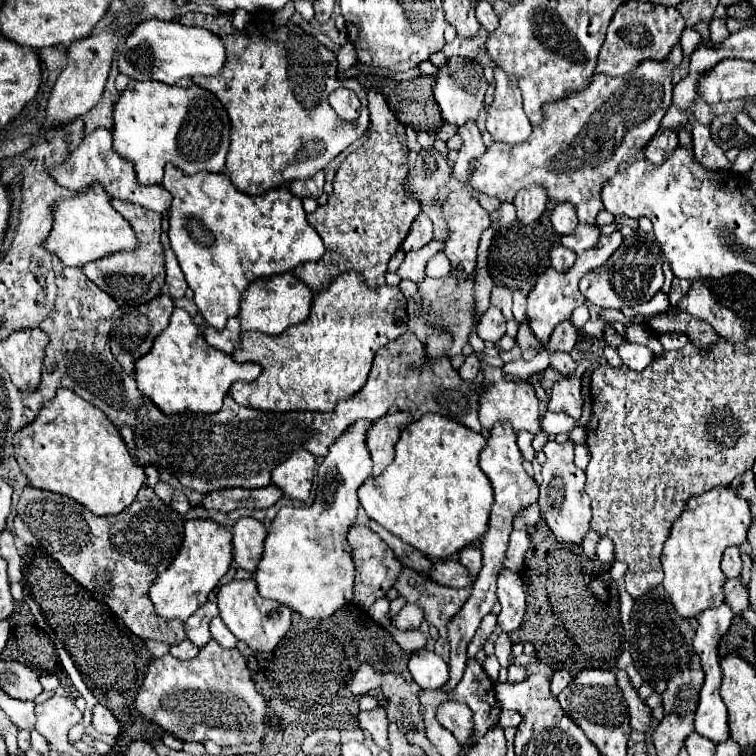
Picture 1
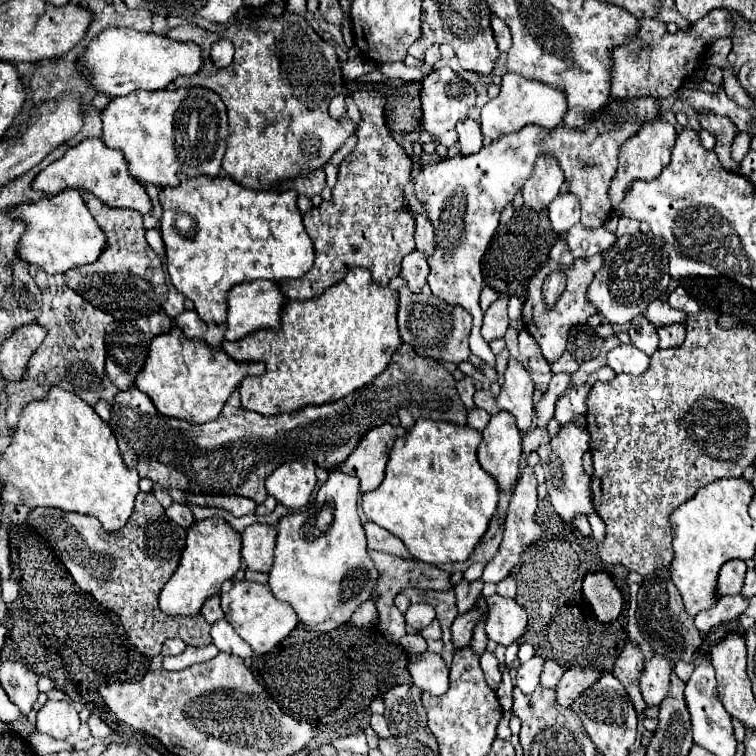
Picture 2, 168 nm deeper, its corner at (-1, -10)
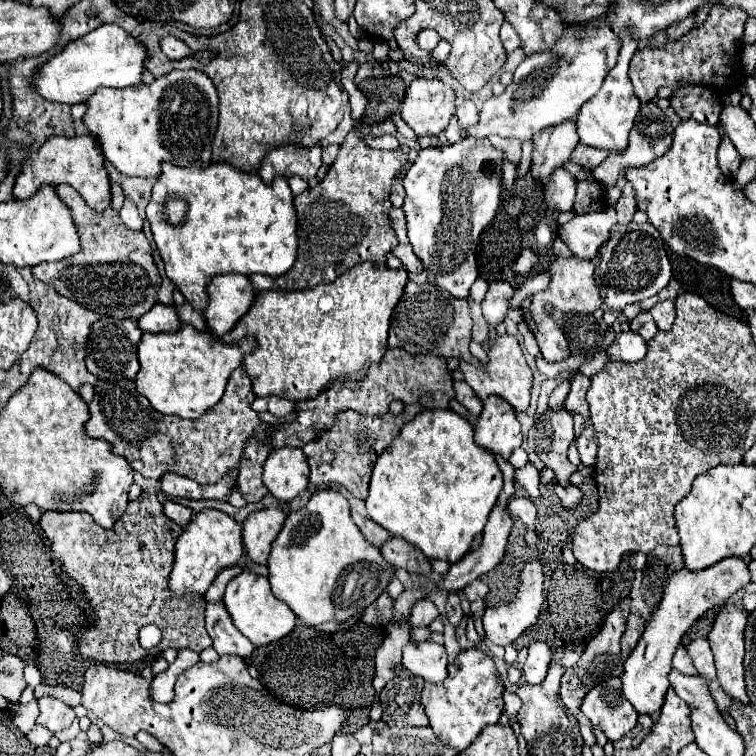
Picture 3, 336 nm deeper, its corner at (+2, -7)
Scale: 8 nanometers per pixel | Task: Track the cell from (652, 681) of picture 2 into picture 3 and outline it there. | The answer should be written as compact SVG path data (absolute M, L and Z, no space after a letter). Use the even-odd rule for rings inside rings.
M726 557L718 561L718 565L712 565L710 569L702 569L698 573L692 571L678 571L668 581L668 587L664 591L664 597L658 605L658 609L652 613L652 619L648 621L636 649L630 653L630 657L624 661L624 673L622 673L622 693L624 697L634 705L638 713L654 713L662 707L666 689L670 687L668 675L672 671L672 657L676 647L680 645L682 635L686 629L708 609L724 605L736 591L746 587L750 583L750 573L742 557Z

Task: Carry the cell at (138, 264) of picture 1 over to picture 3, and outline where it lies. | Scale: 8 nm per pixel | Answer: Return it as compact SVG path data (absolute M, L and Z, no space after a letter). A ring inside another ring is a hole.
M58 185L56 193L72 209L74 223L80 233L82 251L56 263L42 263L34 267L34 277L50 283L60 295L82 303L98 315L112 315L116 319L138 319L156 305L156 295L162 285L158 269L152 259L152 249L142 231L130 231L118 211L112 207L94 213L76 189Z

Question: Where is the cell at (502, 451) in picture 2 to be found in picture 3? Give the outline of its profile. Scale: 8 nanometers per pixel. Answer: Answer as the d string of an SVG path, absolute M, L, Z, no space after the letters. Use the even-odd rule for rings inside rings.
M496 395L488 397L474 427L474 441L482 449L508 459L522 443L520 423L514 409Z

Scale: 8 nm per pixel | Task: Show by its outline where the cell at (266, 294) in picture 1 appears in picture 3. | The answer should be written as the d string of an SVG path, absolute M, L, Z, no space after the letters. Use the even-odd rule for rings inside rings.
M218 275L208 287L210 305L204 311L206 323L216 337L226 335L254 305L256 291L246 275Z

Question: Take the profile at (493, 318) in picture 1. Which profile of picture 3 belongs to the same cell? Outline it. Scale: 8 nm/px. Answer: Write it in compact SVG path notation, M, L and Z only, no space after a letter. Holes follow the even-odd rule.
M506 281L490 283L490 289L482 301L482 313L490 327L496 327L498 323L504 321L506 311L510 307L512 293L514 293L514 289Z

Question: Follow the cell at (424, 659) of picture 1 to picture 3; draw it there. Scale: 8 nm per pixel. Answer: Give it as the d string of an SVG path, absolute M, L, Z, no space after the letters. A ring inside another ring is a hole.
M432 641L408 643L402 651L402 665L414 675L424 677L428 683L442 683L448 677L446 651Z

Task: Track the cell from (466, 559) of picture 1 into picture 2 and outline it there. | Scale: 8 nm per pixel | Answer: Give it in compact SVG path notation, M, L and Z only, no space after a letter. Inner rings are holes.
M461 580L457 586L455 586L455 596L457 596L457 610L459 614L465 614L467 610L473 608L477 596L481 594L483 590L483 582L481 580L475 580L475 582L465 582Z

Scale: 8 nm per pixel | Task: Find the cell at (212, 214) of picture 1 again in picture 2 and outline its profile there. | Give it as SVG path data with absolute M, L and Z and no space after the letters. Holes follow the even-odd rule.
M181 176L181 184L171 188L161 188L159 202L163 208L161 216L161 238L167 252L167 272L173 286L195 304L195 312L203 322L225 322L225 296L229 288L241 282L269 278L269 280L287 280L301 278L313 266L313 242L309 240L301 212L297 208L297 192L293 190L249 190L237 184L229 176ZM179 214L189 214L195 222L193 234L181 234L175 230L175 218Z

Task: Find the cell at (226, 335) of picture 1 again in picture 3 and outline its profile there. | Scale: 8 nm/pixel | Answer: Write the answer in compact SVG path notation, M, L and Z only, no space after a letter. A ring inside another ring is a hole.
M156 303L154 309L150 309L150 313L142 315L138 319L138 325L144 331L178 331L182 327L182 321L178 321L178 315L174 313L174 305L162 305Z

